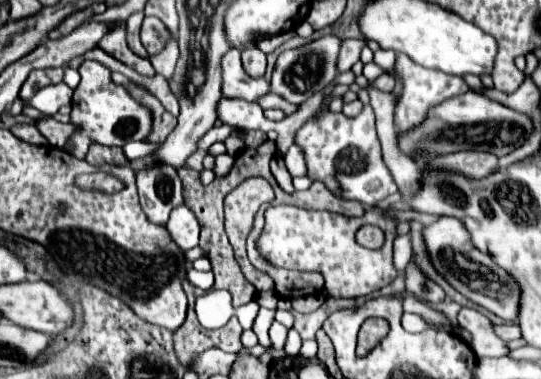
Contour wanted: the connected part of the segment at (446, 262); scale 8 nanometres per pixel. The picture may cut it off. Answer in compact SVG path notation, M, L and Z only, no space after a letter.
M441 216L437 222L423 226L423 242L427 248L427 254L435 266L435 270L465 298L471 302L483 306L485 310L497 314L503 320L517 320L517 306L519 306L519 290L515 288L515 280L499 268L491 256L479 252L473 244L471 238L467 236L467 230L463 224L455 218Z

